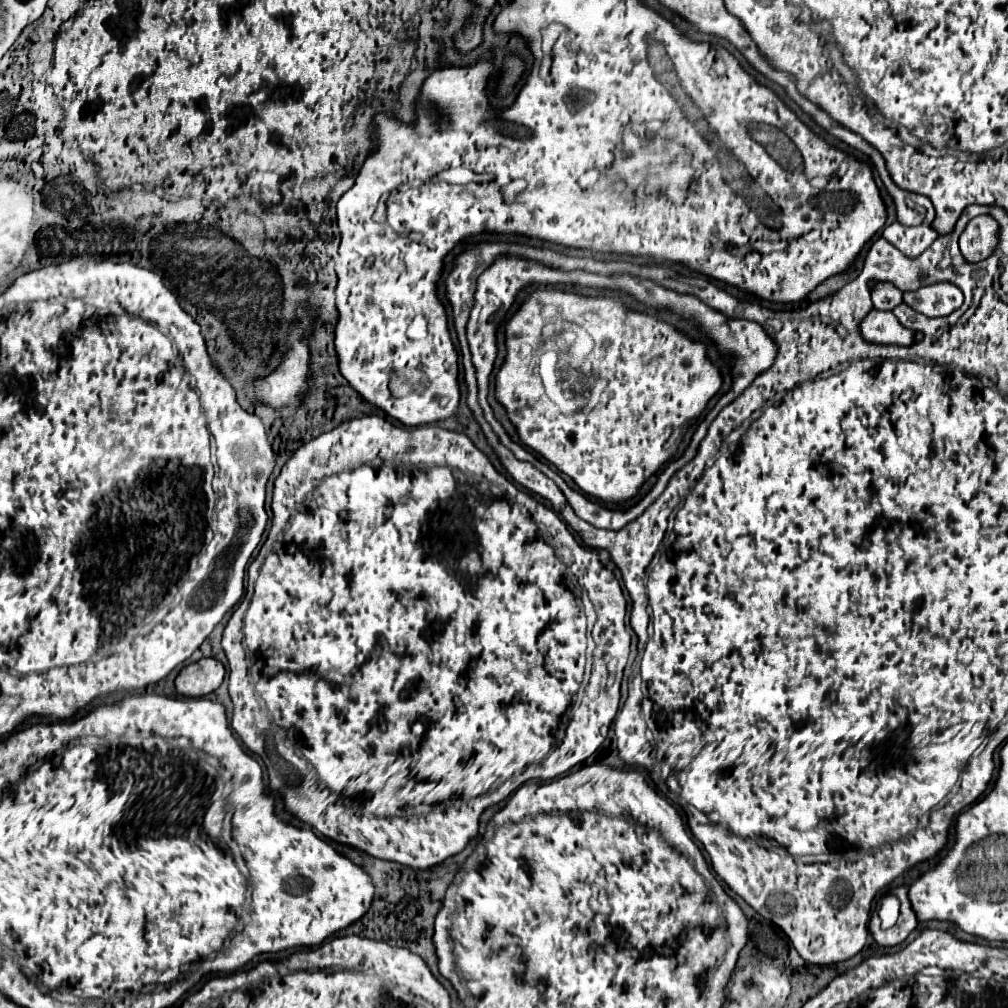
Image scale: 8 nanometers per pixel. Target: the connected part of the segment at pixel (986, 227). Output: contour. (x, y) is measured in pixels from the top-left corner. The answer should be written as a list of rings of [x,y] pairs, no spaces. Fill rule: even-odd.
[[[990,215],[972,219],[962,234],[962,254],[968,262],[980,262],[990,258],[998,244],[1000,226]]]

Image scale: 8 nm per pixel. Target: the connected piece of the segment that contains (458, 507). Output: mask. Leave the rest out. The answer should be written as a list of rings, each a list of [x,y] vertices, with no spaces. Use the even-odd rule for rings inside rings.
[[[364,416],[364,418],[356,418],[356,420],[350,420],[350,422],[344,422],[344,424],[340,424],[340,426],[338,426],[338,428],[334,428],[334,430],[330,430],[330,432],[326,432],[326,434],[320,434],[320,436],[318,436],[318,438],[314,438],[314,440],[310,440],[310,442],[306,442],[306,444],[302,444],[302,446],[300,446],[300,448],[298,448],[298,450],[296,450],[296,452],[294,452],[294,454],[292,454],[292,458],[290,458],[290,460],[288,460],[288,462],[286,462],[286,464],[284,464],[284,466],[282,466],[282,470],[280,470],[280,474],[278,474],[278,478],[276,478],[276,480],[274,480],[274,496],[272,496],[272,526],[270,526],[270,532],[268,532],[268,536],[266,536],[266,540],[264,540],[264,544],[262,544],[262,546],[260,546],[260,552],[258,552],[258,556],[256,556],[256,558],[254,558],[254,559],[253,559],[253,560],[260,560],[260,564],[258,564],[258,563],[254,563],[254,562],[252,562],[252,563],[250,563],[250,564],[249,564],[249,566],[248,566],[248,568],[247,568],[247,585],[246,585],[246,588],[245,588],[245,593],[244,593],[244,596],[243,596],[243,598],[242,598],[242,599],[241,599],[241,601],[240,601],[240,602],[239,602],[239,603],[238,603],[238,604],[237,604],[237,606],[236,606],[236,610],[234,610],[234,614],[232,614],[232,616],[230,616],[230,620],[228,620],[228,624],[226,624],[226,628],[224,628],[224,634],[222,634],[222,650],[224,650],[224,654],[226,654],[226,658],[228,658],[228,666],[230,666],[230,682],[228,682],[228,692],[230,692],[230,698],[232,698],[232,704],[234,704],[234,712],[232,712],[232,728],[234,728],[234,732],[236,732],[236,734],[238,734],[238,736],[240,736],[240,740],[242,740],[242,742],[244,742],[244,744],[246,744],[246,746],[248,746],[248,750],[252,750],[252,752],[254,752],[254,754],[260,754],[260,758],[262,758],[262,760],[264,760],[264,764],[266,764],[266,768],[268,768],[268,778],[270,778],[270,790],[276,790],[276,792],[278,792],[278,794],[280,794],[280,796],[282,796],[282,800],[284,800],[284,808],[286,808],[286,812],[288,812],[288,814],[290,814],[290,816],[294,816],[294,818],[296,818],[296,820],[300,820],[300,822],[302,822],[302,824],[308,824],[308,826],[310,826],[310,828],[312,828],[312,832],[314,832],[314,834],[322,834],[322,836],[324,836],[324,838],[328,838],[328,840],[332,840],[332,842],[338,842],[338,844],[344,844],[344,846],[350,846],[350,848],[358,848],[358,850],[362,850],[362,852],[366,852],[366,854],[370,854],[370,856],[374,856],[374,858],[380,858],[380,860],[388,860],[388,862],[398,862],[398,864],[402,864],[402,866],[408,866],[408,868],[414,868],[414,870],[428,870],[428,868],[432,868],[432,866],[436,866],[436,864],[442,864],[442,862],[444,862],[444,860],[446,860],[446,858],[450,858],[450,856],[454,856],[454,854],[458,854],[458,852],[462,852],[462,850],[464,850],[464,848],[466,848],[466,844],[468,844],[468,842],[470,842],[470,840],[472,840],[472,838],[476,838],[476,834],[478,834],[478,820],[480,820],[480,814],[482,814],[482,812],[484,812],[484,810],[486,810],[486,808],[490,808],[490,806],[494,806],[494,804],[498,804],[498,802],[502,802],[502,800],[504,800],[504,798],[508,798],[508,796],[510,796],[510,794],[512,794],[512,792],[514,792],[514,790],[518,790],[518,788],[520,788],[520,786],[522,786],[522,784],[524,784],[524,782],[528,782],[528,780],[542,780],[542,782],[546,782],[546,780],[554,780],[554,778],[558,778],[558,776],[564,776],[564,774],[566,774],[566,772],[570,772],[570,770],[572,770],[572,768],[574,768],[574,766],[576,766],[576,764],[580,764],[580,762],[584,762],[584,760],[586,760],[586,758],[588,758],[588,756],[592,756],[592,754],[594,754],[594,752],[596,752],[596,750],[598,750],[598,748],[600,748],[600,746],[602,746],[602,742],[604,742],[604,740],[606,740],[606,736],[608,736],[608,728],[610,728],[610,724],[612,724],[612,720],[614,720],[614,718],[616,718],[616,712],[618,712],[618,704],[620,704],[620,684],[622,684],[622,676],[624,676],[624,668],[626,668],[626,664],[628,664],[628,658],[629,658],[629,656],[630,656],[630,645],[631,645],[631,635],[630,635],[630,632],[629,632],[629,631],[628,631],[628,628],[626,628],[626,618],[625,618],[625,617],[624,617],[624,616],[626,616],[626,612],[627,612],[627,611],[626,611],[626,606],[627,606],[627,601],[626,601],[626,599],[625,599],[625,598],[624,598],[624,596],[622,596],[622,590],[620,590],[620,584],[618,584],[618,580],[616,580],[616,576],[614,576],[614,572],[610,572],[610,570],[608,570],[608,568],[606,568],[606,566],[604,566],[604,564],[600,564],[600,562],[602,562],[602,560],[600,560],[600,558],[602,558],[602,556],[600,556],[600,552],[598,552],[598,550],[592,550],[592,548],[586,548],[586,550],[584,550],[584,548],[582,548],[582,546],[580,546],[580,543],[579,543],[579,542],[577,542],[577,541],[576,541],[576,540],[574,540],[574,536],[572,536],[572,534],[570,534],[570,530],[568,530],[568,528],[566,528],[566,524],[564,524],[564,522],[562,522],[562,518],[560,518],[560,516],[558,516],[558,514],[556,514],[556,512],[554,512],[554,510],[550,510],[550,508],[546,508],[546,506],[544,506],[544,504],[542,504],[542,502],[538,502],[538,500],[536,500],[536,498],[532,498],[532,496],[530,496],[530,494],[526,494],[526,492],[520,492],[520,490],[518,490],[518,488],[516,488],[516,486],[514,486],[514,484],[512,484],[512,482],[510,482],[510,480],[508,480],[508,478],[506,478],[506,476],[504,476],[504,474],[500,474],[500,472],[498,472],[498,470],[496,470],[496,468],[494,468],[494,464],[492,464],[492,462],[490,462],[490,458],[488,458],[488,456],[486,456],[486,454],[484,454],[484,452],[482,452],[482,450],[478,450],[478,448],[476,448],[476,446],[474,446],[474,444],[472,444],[472,440],[470,440],[470,438],[468,438],[468,436],[466,436],[466,434],[460,434],[460,432],[452,432],[452,430],[444,430],[444,428],[438,428],[438,426],[420,426],[420,428],[414,428],[414,430],[408,430],[408,428],[398,428],[398,426],[394,426],[394,424],[392,424],[392,422],[388,422],[388,420],[386,420],[386,418],[382,418],[382,416]],[[582,594],[586,594],[586,595],[587,595],[587,596],[588,596],[588,598],[589,598],[589,600],[590,600],[590,601],[591,601],[591,603],[592,603],[592,605],[593,605],[593,609],[594,609],[594,611],[595,611],[595,613],[596,613],[596,621],[595,621],[595,623],[594,623],[594,626],[593,626],[593,628],[592,628],[592,630],[591,630],[591,632],[588,632],[588,630],[587,630],[587,628],[588,628],[588,625],[587,625],[587,618],[586,618],[586,614],[585,614],[585,613],[584,613],[584,604],[582,604],[582,600],[580,600],[580,596],[581,596],[581,595],[582,595]],[[589,657],[590,657],[590,658],[591,658],[591,659],[592,659],[592,661],[593,661],[593,664],[592,664],[592,668],[591,668],[591,673],[590,673],[590,676],[589,676],[589,680],[588,680],[588,681],[587,681],[587,683],[586,683],[586,684],[583,684],[583,680],[584,680],[584,674],[585,674],[585,670],[586,670],[586,668],[587,668],[587,661],[588,661],[588,660],[589,660]],[[582,686],[584,686],[584,691],[583,691],[583,692],[584,692],[584,697],[583,697],[583,698],[582,698],[582,700],[581,700],[581,702],[580,702],[580,703],[579,703],[579,704],[578,704],[578,690],[580,690],[580,688],[581,688],[581,687],[582,687]],[[570,718],[572,718],[572,736],[566,736],[566,734],[564,734],[564,730],[566,730],[566,726],[568,726],[568,722],[570,722]]]

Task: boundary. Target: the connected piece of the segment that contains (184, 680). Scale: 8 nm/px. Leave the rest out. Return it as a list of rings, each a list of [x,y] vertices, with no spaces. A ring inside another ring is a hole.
[[[202,658],[180,670],[176,676],[176,692],[188,698],[204,698],[212,694],[224,680],[224,666],[214,658]]]

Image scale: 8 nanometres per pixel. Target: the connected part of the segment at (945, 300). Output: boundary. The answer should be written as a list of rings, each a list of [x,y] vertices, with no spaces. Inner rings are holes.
[[[949,282],[921,287],[917,291],[903,293],[903,302],[927,317],[943,317],[961,307],[962,291]]]

